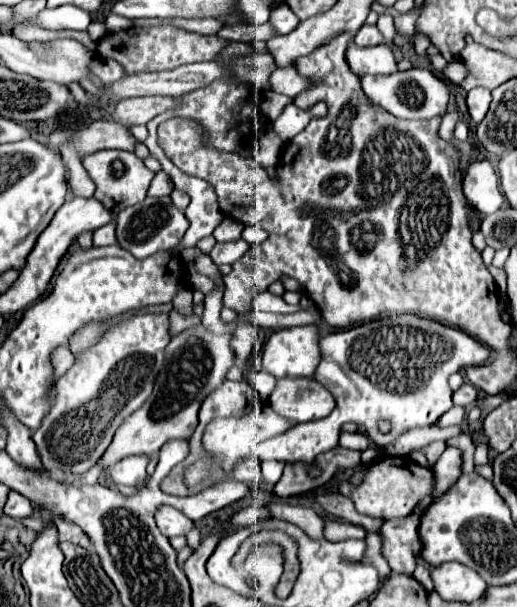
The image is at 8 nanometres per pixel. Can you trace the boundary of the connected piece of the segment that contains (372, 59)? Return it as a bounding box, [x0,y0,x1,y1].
[347,41,397,75]

